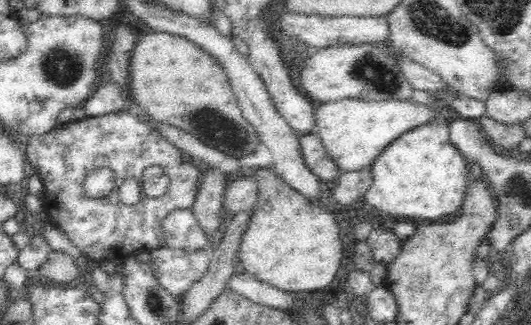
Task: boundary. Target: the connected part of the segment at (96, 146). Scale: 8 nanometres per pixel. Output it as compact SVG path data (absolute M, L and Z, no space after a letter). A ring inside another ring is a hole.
M127 108L122 110L117 110L113 113L103 114L102 116L95 116L95 117L84 117L78 121L70 121L68 124L64 125L57 125L54 127L48 134L42 134L42 136L30 136L25 138L26 141L26 162L28 164L29 170L36 169L36 173L42 179L42 183L45 187L46 197L43 201L43 207L48 211L49 221L50 223L62 230L68 237L71 243L78 248L81 252L83 252L86 257L88 258L89 263L97 264L103 260L113 260L116 263L119 263L119 259L122 258L122 255L127 254L137 254L137 253L145 253L148 252L150 249L156 248L160 245L165 244L165 233L162 229L162 220L164 220L165 216L172 212L174 209L181 209L181 208L191 208L194 204L194 200L196 200L196 190L198 190L198 171L196 171L196 167L192 166L192 157L190 157L187 153L184 153L182 150L179 150L177 146L170 144L163 136L160 136L158 132L156 132L153 128L150 128L145 122L140 122L139 118L136 118L132 112L129 112ZM150 166L158 166L164 172L164 175L168 177L168 188L166 188L166 192L162 194L162 196L158 196L155 199L149 199L146 195L142 197L139 203L136 205L127 206L120 201L120 197L118 197L118 186L126 180L126 178L134 178L141 186L142 186L142 175L146 168ZM106 167L112 170L114 173L115 180L114 183L116 187L108 194L108 196L104 196L104 198L89 198L86 197L84 193L84 188L82 184L84 184L84 178L86 178L86 174L88 172L92 172L92 170L96 170L96 168Z

